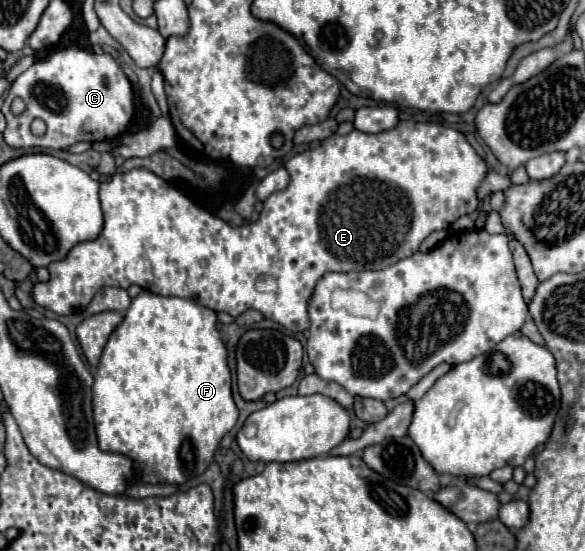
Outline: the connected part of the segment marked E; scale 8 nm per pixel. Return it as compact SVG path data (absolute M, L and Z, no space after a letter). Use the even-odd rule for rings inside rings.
M403 120L399 122L395 128L379 132L379 134L363 134L359 130L353 130L345 136L341 134L333 134L329 138L325 138L321 142L321 146L313 148L313 150L305 150L301 154L295 154L285 168L291 174L291 182L285 190L271 194L265 200L265 208L259 214L257 222L251 222L249 226L237 226L231 228L227 222L223 222L221 218L209 214L207 210L195 206L185 194L181 194L177 188L173 188L169 182L161 180L159 176L155 176L153 172L145 170L145 168L135 168L123 174L115 174L109 182L101 184L101 210L103 210L103 230L99 232L97 238L93 240L85 240L75 244L69 254L63 260L51 262L49 264L49 274L51 278L47 282L37 282L33 286L33 302L53 310L55 314L67 314L67 308L79 308L79 306L87 306L91 302L91 298L95 296L95 292L101 286L121 286L127 288L129 284L137 284L143 290L149 288L149 292L159 294L159 296L179 296L179 298L193 298L199 304L215 310L215 312L229 312L231 316L239 316L241 312L255 308L259 310L265 318L275 320L277 324L285 326L291 332L303 332L309 328L309 300L313 296L315 290L315 282L327 274L327 272L361 272L361 270L383 270L387 266L397 264L403 258L409 258L411 254L417 252L419 244L435 230L445 230L449 228L459 216L463 214L471 214L479 208L479 196L477 196L477 188L483 184L483 180L487 178L487 164L479 158L479 154L475 152L475 148L471 148L471 144L467 142L465 134L461 134L459 130L453 130L449 126L441 126L441 124L429 124L429 122L411 122L411 120ZM265 276L271 276L273 282L269 284L261 284L259 280L263 280Z

